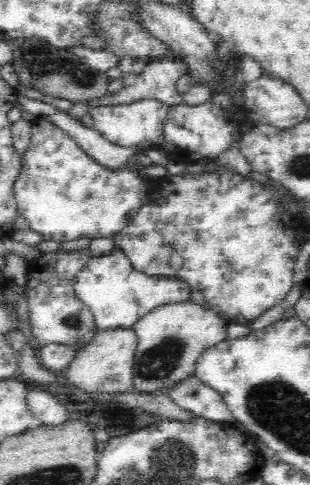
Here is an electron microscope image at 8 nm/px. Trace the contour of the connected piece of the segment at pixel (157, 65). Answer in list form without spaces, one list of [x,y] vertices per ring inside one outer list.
[[[177,57],[151,62],[137,75],[124,74],[123,88],[119,93],[114,96],[105,95],[89,103],[95,107],[153,99],[172,107],[184,102],[176,86],[184,74],[187,74],[187,68]]]

